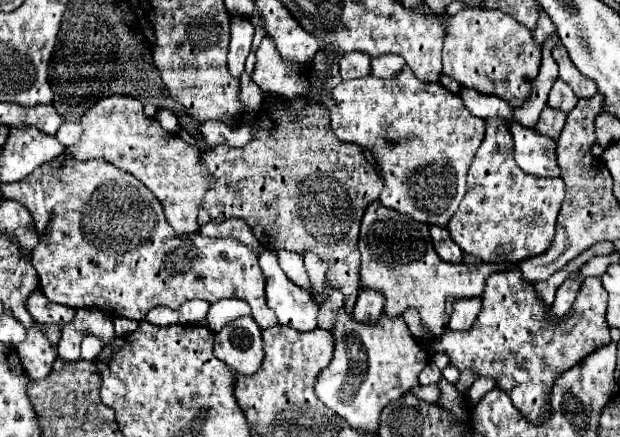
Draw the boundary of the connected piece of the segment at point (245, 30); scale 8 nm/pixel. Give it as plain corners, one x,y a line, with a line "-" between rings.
232,16
232,38
230,38
230,50
228,50
228,70
234,78
240,78
244,72
244,62
252,46
254,26
248,18

